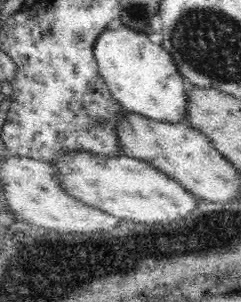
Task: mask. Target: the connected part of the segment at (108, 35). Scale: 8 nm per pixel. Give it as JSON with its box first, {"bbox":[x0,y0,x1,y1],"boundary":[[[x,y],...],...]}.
{"bbox":[94,23,194,124],"boundary":[[[119,23],[106,28],[94,42],[94,58],[110,93],[127,112],[153,118],[153,121],[188,124],[188,90],[194,85],[184,80],[170,53],[162,44],[152,43],[146,32]]]}

